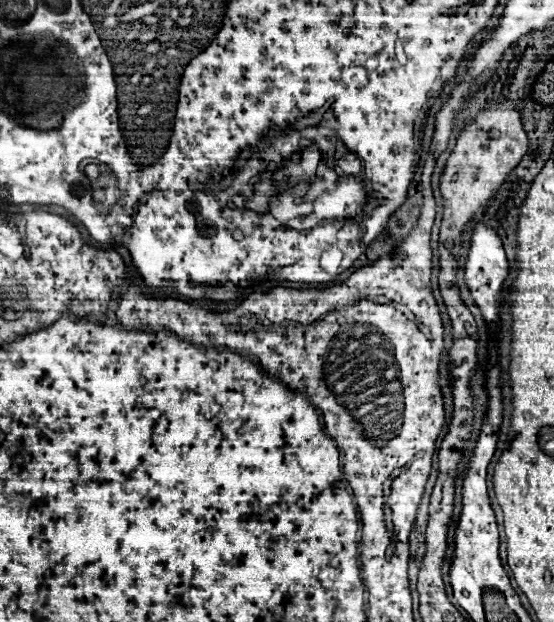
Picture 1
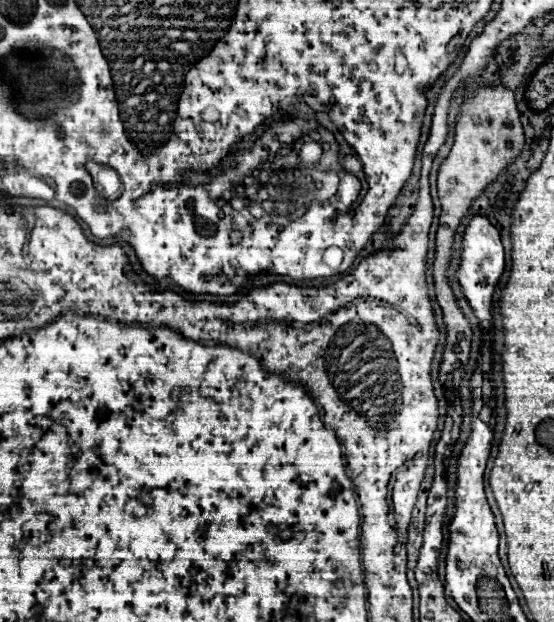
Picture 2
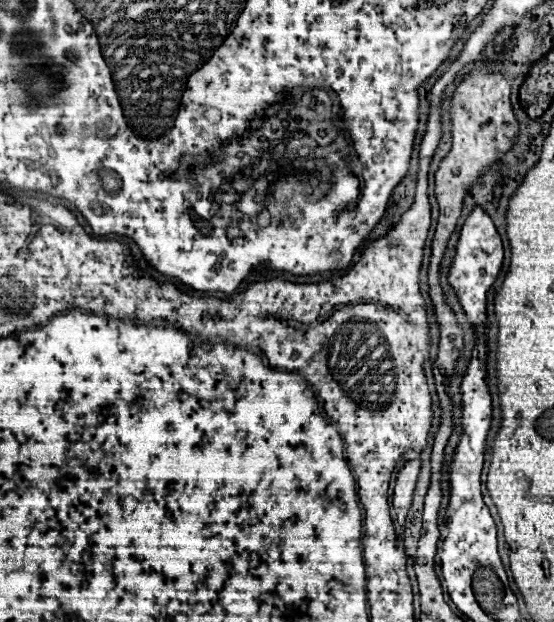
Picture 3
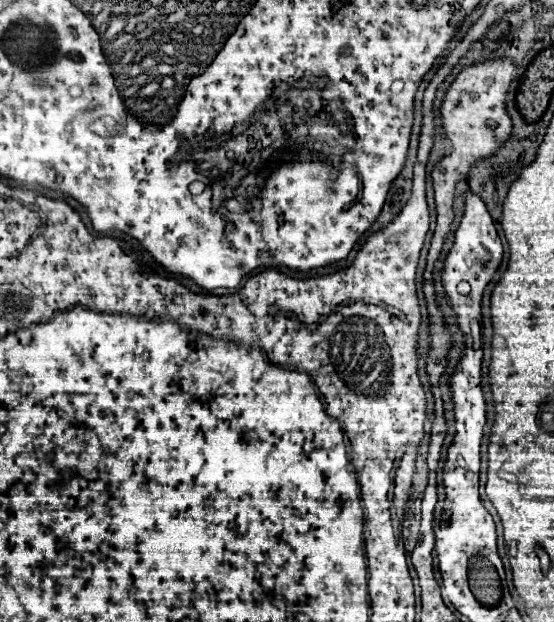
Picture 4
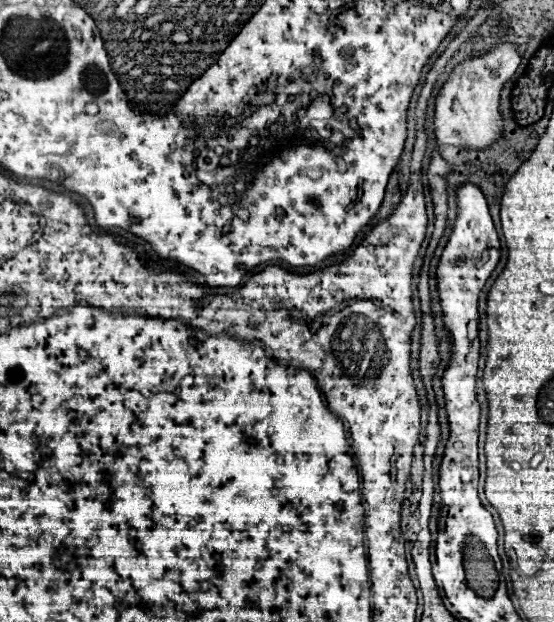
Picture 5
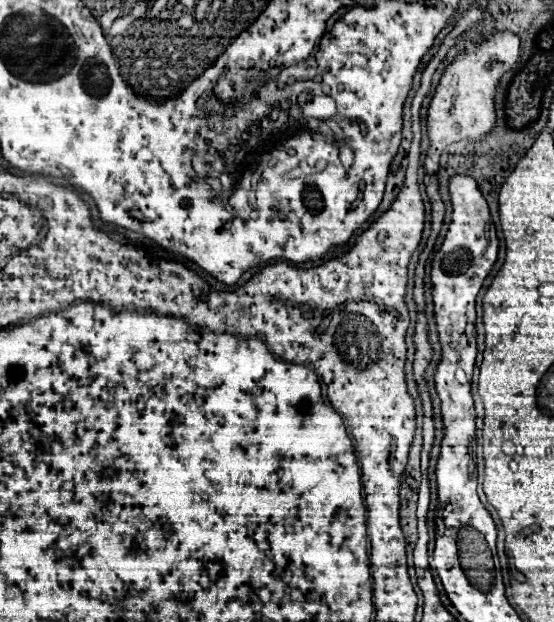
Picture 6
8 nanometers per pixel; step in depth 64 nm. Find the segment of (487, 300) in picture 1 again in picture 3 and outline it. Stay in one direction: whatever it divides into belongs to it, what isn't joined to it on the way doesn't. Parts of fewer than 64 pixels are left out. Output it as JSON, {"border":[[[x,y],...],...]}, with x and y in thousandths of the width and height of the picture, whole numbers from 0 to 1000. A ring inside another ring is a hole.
{"border":[[[856,334],[830,370],[819,424],[809,441],[809,453],[823,466],[827,482],[830,482],[830,489],[852,521],[877,518],[877,469],[884,466],[884,460],[899,447],[899,437],[906,431],[906,418],[910,418],[910,399],[906,399],[906,386],[903,386],[899,370],[892,367],[884,347],[870,334]]]}

